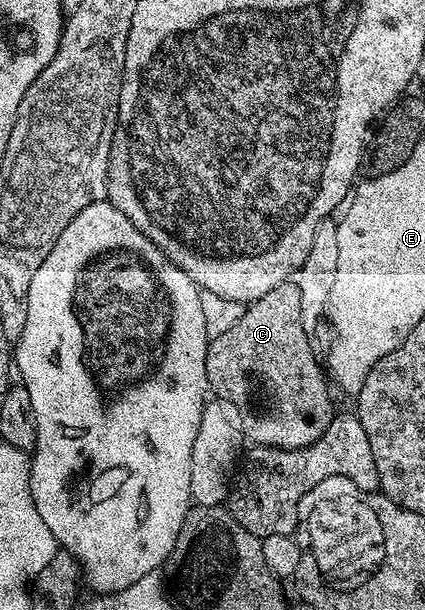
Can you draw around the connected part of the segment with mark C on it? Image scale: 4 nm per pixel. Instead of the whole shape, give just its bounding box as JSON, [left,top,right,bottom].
[205,280,337,450]

